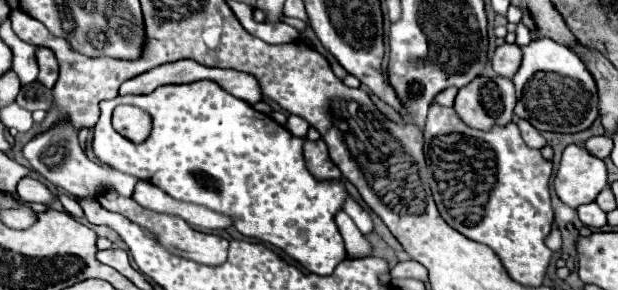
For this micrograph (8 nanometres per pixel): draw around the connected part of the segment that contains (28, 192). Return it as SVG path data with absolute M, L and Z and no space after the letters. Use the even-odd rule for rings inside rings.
M21 178L17 184L17 194L27 200L27 202L41 202L41 204L49 204L53 200L51 190L41 184L35 178Z

